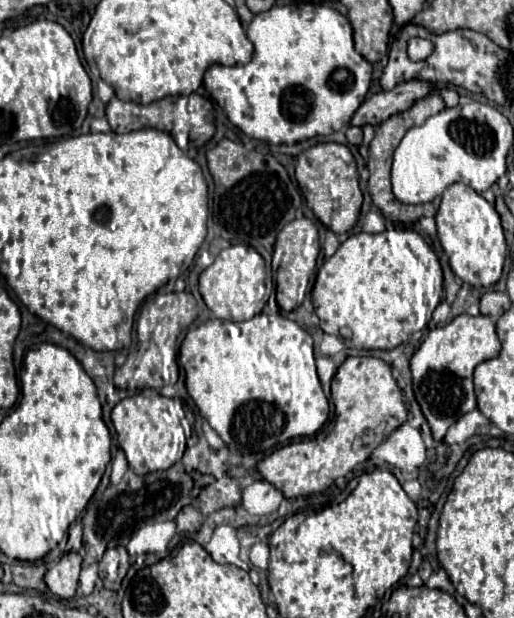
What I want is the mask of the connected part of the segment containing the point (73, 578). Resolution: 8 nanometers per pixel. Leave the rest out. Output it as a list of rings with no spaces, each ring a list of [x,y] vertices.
[[[66,553],[62,559],[46,573],[44,581],[48,589],[60,599],[70,599],[78,587],[78,575],[82,569],[82,557],[78,553]]]

